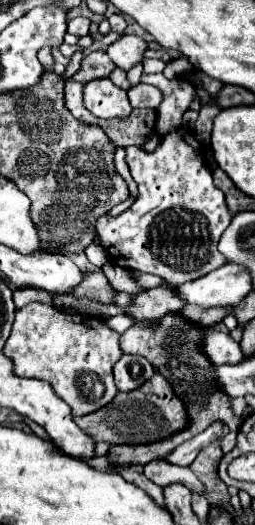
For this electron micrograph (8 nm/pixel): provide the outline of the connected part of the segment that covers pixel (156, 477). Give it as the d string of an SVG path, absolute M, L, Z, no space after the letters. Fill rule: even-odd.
M155 460L143 466L143 474L157 486L165 488L173 482L181 482L185 484L191 492L195 494L205 494L205 486L201 484L201 480L191 472L191 468L181 468L163 460Z

